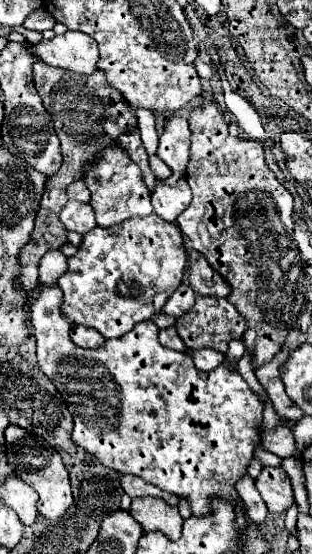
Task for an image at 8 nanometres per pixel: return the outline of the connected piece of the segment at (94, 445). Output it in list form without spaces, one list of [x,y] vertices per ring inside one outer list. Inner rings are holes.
[[[58,283],[40,285],[38,295],[30,303],[30,323],[36,337],[38,365],[56,385],[72,411],[72,441],[84,451],[92,453],[102,465],[122,475],[130,473],[164,491],[188,497],[194,515],[210,513],[212,495],[234,501],[238,525],[244,527],[244,503],[240,501],[234,485],[242,475],[246,475],[248,463],[252,461],[252,451],[260,441],[256,421],[262,421],[264,403],[250,391],[240,373],[222,365],[208,373],[198,371],[188,353],[172,351],[160,345],[160,329],[154,325],[154,321],[138,323],[126,335],[106,340],[100,349],[82,349],[72,343],[72,323],[62,315],[60,305],[62,291]]]

